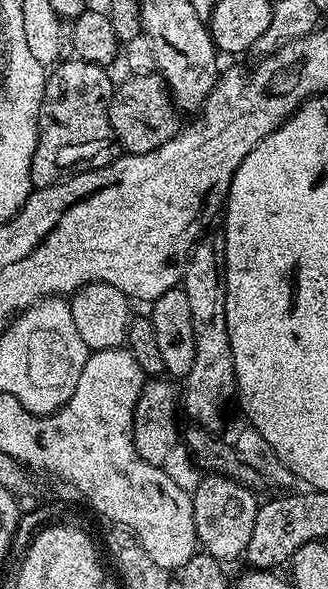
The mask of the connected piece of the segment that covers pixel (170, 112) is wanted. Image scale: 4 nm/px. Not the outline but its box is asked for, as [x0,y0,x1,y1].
[110,75,180,154]

